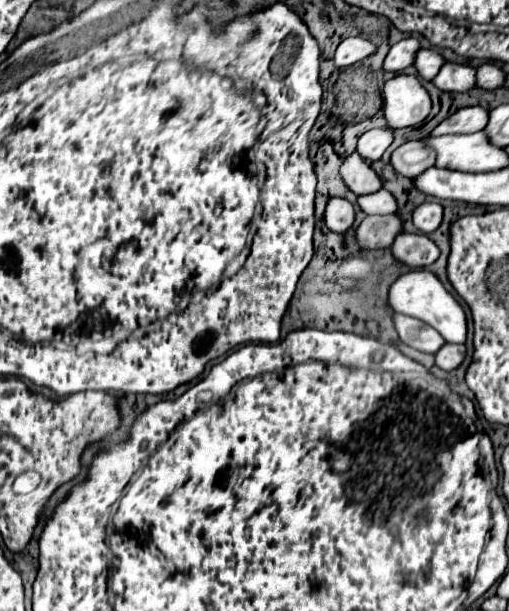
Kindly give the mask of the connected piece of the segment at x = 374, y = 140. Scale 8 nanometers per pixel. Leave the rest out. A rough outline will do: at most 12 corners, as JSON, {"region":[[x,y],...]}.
{"region":[[371,129],[359,137],[357,153],[379,161],[393,143],[393,129]]}

